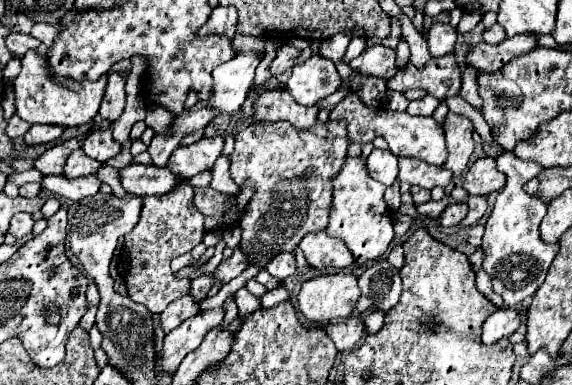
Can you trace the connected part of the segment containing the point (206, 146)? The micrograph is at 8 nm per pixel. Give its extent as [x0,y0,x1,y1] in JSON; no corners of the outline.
[168,137,224,179]

